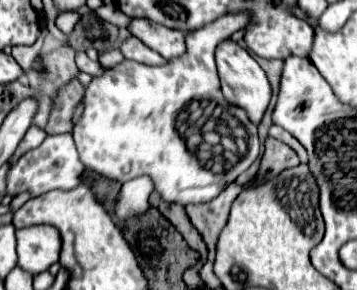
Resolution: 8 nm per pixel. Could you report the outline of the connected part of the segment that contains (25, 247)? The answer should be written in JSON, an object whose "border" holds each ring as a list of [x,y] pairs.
{"border":[[[30,226],[16,230],[18,266],[30,274],[40,274],[58,262],[62,242],[50,226]]]}

